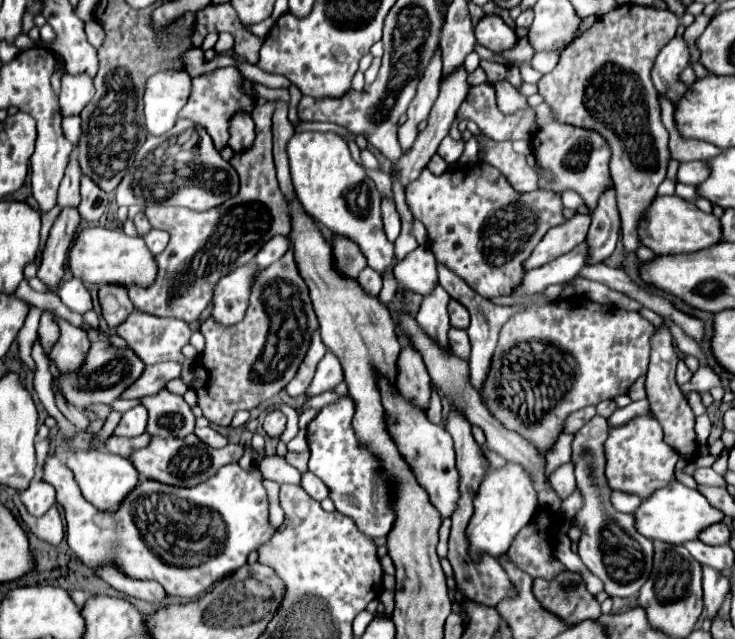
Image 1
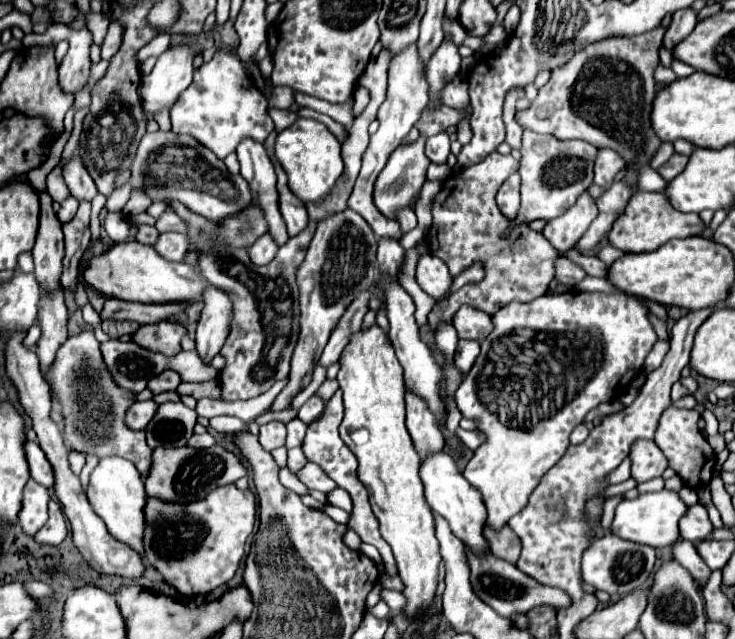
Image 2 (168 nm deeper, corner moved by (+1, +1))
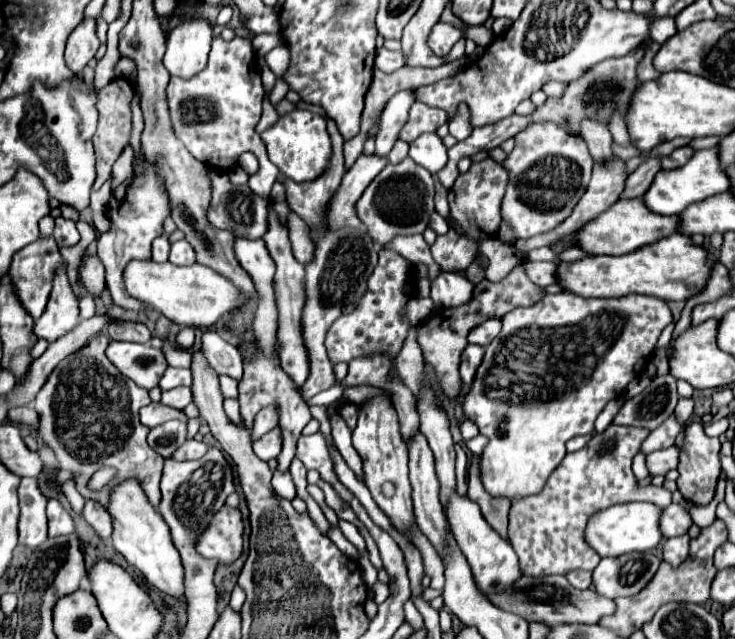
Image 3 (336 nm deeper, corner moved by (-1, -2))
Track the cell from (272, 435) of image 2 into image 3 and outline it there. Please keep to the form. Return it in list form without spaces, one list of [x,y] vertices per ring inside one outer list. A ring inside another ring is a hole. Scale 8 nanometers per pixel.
[[[273,428],[269,434],[261,436],[259,440],[253,442],[253,452],[261,458],[261,460],[271,460],[271,458],[277,458],[277,454],[281,452],[281,430],[279,428]]]

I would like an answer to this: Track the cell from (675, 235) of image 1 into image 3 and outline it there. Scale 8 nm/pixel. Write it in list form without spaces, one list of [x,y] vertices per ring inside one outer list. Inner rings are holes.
[[[641,198],[633,200],[617,200],[609,210],[593,218],[593,222],[583,224],[575,234],[571,234],[571,244],[585,250],[587,254],[611,254],[621,256],[629,254],[631,250],[637,250],[639,246],[653,244],[669,234],[677,232],[677,216],[659,216],[647,210],[647,206],[641,202]]]

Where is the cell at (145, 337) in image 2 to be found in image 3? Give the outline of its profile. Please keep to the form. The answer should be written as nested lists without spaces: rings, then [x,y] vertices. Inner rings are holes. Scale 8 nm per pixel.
[[[163,342],[163,352],[167,358],[169,366],[179,366],[179,368],[191,368],[193,352],[191,350],[181,350],[173,342]]]

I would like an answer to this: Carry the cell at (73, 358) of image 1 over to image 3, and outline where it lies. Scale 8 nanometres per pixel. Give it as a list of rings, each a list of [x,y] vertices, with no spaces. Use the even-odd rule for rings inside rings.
[[[97,334],[81,350],[69,354],[69,358],[65,358],[61,364],[57,364],[53,374],[47,378],[45,386],[41,388],[41,392],[35,398],[35,410],[39,414],[39,440],[55,452],[59,470],[69,472],[69,476],[75,482],[75,488],[79,490],[79,494],[85,500],[97,500],[97,502],[101,502],[103,508],[109,504],[111,490],[93,492],[87,488],[87,482],[89,482],[91,474],[95,470],[99,470],[101,466],[113,466],[113,468],[117,468],[117,478],[121,482],[127,478],[139,480],[139,486],[147,494],[149,502],[157,508],[161,502],[159,480],[161,480],[161,472],[163,472],[163,458],[155,450],[149,448],[149,444],[145,440],[149,434],[149,428],[139,422],[139,410],[143,406],[147,406],[151,402],[151,398],[149,398],[147,390],[141,390],[133,380],[125,378],[107,360],[107,356],[105,356],[107,344],[109,344],[109,338],[103,334]]]

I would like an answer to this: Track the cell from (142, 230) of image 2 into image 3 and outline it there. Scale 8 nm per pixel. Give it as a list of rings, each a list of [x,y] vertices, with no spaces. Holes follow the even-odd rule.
[[[165,236],[155,238],[155,242],[153,242],[153,260],[155,262],[167,262],[169,260],[169,250],[171,250],[171,244]]]

